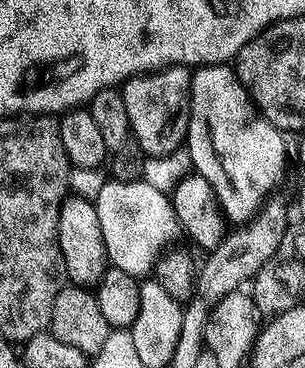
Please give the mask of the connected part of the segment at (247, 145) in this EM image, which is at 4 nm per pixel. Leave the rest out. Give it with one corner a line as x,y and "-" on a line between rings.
214,63
211,67
197,67
191,73
191,116
189,117
189,125
187,126
187,138
185,146
187,152
191,154
191,166
194,174
205,177
205,181
209,181
209,185
215,191
215,197
219,201
220,208
228,220
231,219
245,219
247,221
252,218
250,216
258,209
259,206
264,206
263,198
278,185
283,179
283,174
287,171
287,143
285,140
284,132
277,130
275,126
268,121
265,116
259,113
259,108
251,102
251,97
248,95
245,88
239,83
239,78
235,76
234,70
230,66

